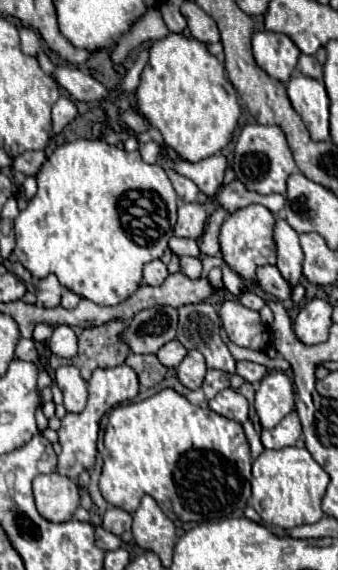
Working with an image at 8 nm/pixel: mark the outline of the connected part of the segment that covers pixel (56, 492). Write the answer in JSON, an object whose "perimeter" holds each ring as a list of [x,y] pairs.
{"perimeter":[[[58,473],[34,477],[32,489],[38,513],[48,521],[54,523],[68,521],[72,519],[76,507],[80,505],[76,483]]]}

